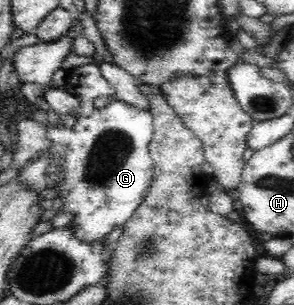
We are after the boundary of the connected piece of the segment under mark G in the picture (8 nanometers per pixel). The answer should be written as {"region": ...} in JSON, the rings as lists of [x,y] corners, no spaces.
{"region":[[[97,63],[67,71],[66,84],[80,100],[75,125],[67,128],[60,123],[53,126],[47,122],[50,147],[48,151],[39,152],[31,162],[44,156],[53,169],[55,156],[62,158],[62,177],[55,189],[58,196],[53,204],[59,206],[59,214],[73,214],[67,227],[81,242],[97,242],[104,240],[117,226],[124,226],[144,201],[154,174],[149,152],[154,134],[152,114],[119,99],[102,109],[93,107],[95,98],[116,94],[116,90],[103,78]]]}

